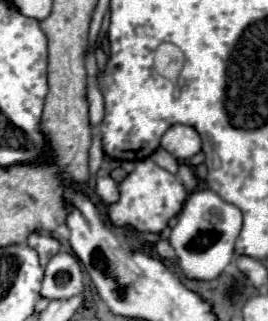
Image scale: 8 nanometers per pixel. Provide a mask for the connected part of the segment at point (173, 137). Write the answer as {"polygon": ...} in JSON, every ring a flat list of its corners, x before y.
{"polygon":[[173,124,161,138,161,146,179,162,187,162,201,150,201,136,187,124]]}

